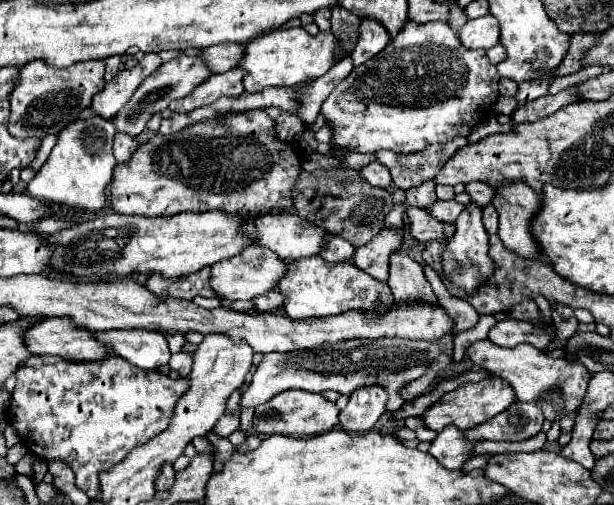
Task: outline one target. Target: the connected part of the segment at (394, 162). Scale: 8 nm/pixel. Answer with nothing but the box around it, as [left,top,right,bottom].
[345,139,467,189]

